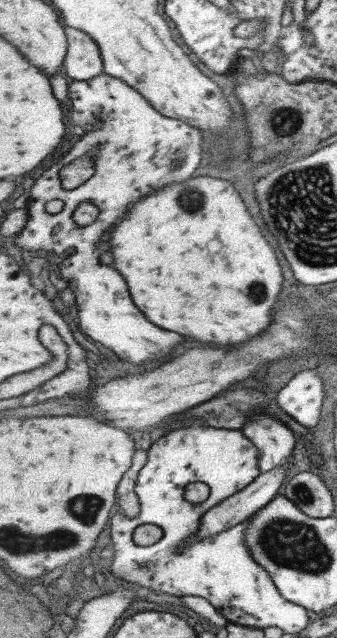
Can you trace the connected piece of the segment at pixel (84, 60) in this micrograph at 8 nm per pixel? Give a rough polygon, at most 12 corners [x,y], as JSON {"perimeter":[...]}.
{"perimeter":[[65,23],[68,56],[64,67],[73,81],[104,72],[99,44]]}

